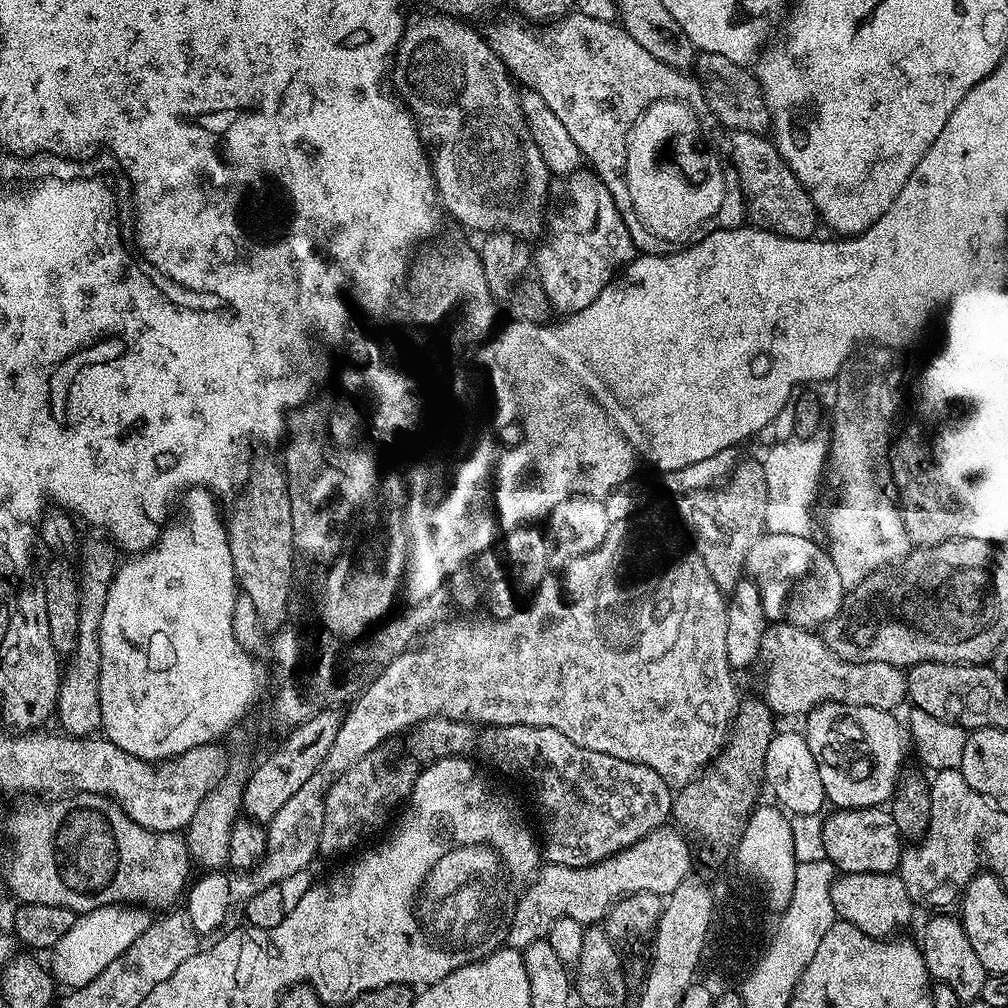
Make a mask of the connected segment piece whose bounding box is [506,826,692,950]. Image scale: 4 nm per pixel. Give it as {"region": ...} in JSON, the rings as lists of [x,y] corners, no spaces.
{"region":[[[665,826],[588,868],[545,863],[518,902],[508,931],[507,947],[517,950],[530,947],[535,940],[545,939],[550,926],[562,918],[570,918],[585,926],[599,925],[609,910],[626,896],[642,892],[653,892],[661,898],[671,896],[691,873],[688,871],[692,868],[692,852],[687,843],[689,841],[679,828]]]}

